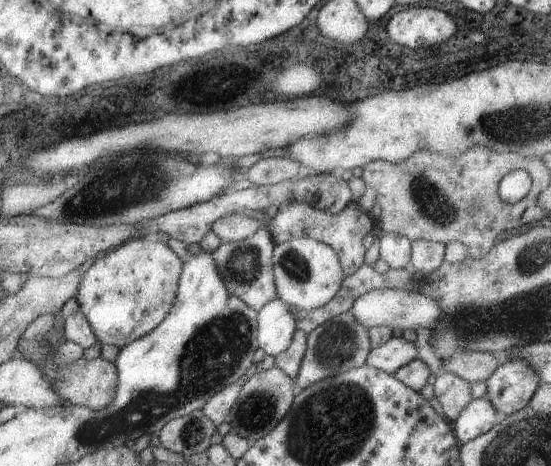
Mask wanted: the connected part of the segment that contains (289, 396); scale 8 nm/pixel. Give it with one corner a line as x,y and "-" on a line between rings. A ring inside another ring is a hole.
278,365
253,374
242,385
241,393
229,415
231,431
250,439
252,443
269,435
288,415
295,403
295,380

